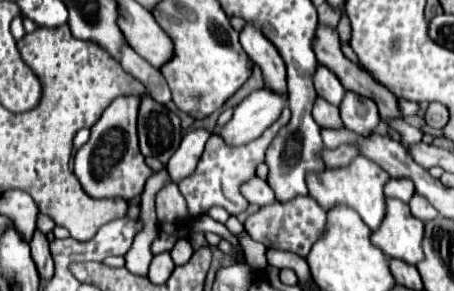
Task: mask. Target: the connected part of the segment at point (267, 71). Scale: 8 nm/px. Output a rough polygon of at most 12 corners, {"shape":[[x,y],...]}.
{"shape":[[247,24],[241,46],[261,68],[265,88],[287,92],[285,62],[261,30]]}

